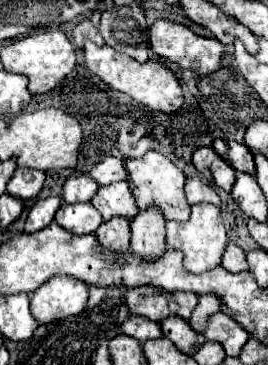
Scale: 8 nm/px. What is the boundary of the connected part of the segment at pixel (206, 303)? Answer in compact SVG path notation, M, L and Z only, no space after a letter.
M204 294L204 296L198 296L198 306L194 308L192 312L192 318L188 320L190 328L196 330L196 332L202 332L206 328L206 320L208 316L216 314L220 310L220 302L214 294Z

